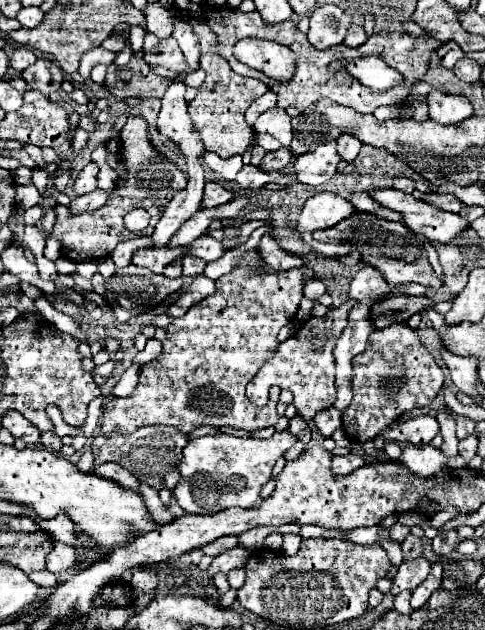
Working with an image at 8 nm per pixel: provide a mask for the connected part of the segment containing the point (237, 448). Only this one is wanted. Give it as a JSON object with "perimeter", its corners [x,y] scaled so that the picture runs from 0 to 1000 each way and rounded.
{"perimeter":[[[571,684],[555,697],[480,690],[390,697],[369,738],[373,760],[361,770],[365,798],[386,814],[406,817],[435,817],[472,805],[526,805],[538,795],[538,773],[559,757],[571,729],[608,703],[612,694],[596,684]]]}

